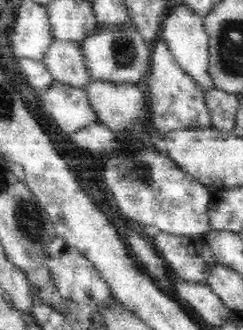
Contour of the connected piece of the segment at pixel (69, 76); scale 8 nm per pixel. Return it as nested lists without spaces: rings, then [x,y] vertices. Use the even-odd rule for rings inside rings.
[[[51,38],[47,50],[39,61],[52,78],[59,79],[70,86],[80,87],[84,82],[91,80],[84,72],[79,49],[73,40]]]

